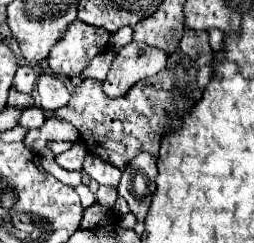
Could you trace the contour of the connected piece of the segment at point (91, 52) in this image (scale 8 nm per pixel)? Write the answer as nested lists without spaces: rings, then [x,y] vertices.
[[[73,21],[73,25],[67,27],[65,37],[51,49],[47,61],[55,75],[73,77],[81,75],[81,71],[89,65],[93,57],[107,51],[111,33],[107,29]]]

